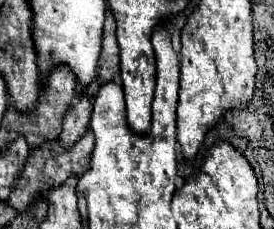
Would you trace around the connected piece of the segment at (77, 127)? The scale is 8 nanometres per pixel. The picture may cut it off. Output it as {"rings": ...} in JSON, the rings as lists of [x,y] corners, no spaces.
{"rings":[[[80,95],[78,103],[70,107],[70,111],[64,117],[62,135],[60,135],[60,143],[64,143],[64,147],[72,147],[72,143],[76,143],[80,135],[84,135],[90,123],[90,113],[92,113],[90,99],[86,95]]]}

